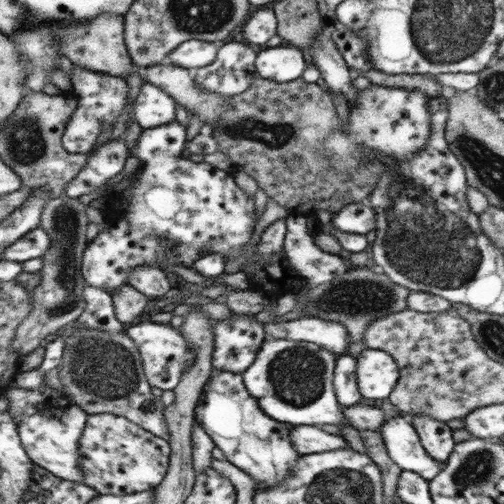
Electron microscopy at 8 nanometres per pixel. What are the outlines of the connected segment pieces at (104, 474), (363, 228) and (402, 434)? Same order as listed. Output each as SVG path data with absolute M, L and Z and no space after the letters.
M102 413L87 415L84 433L78 440L78 453L80 469L84 469L84 484L95 488L100 495L123 495L154 489L163 482L170 466L171 445L123 416Z
M366 202L347 204L332 216L332 228L340 232L365 235L376 227L374 210Z
M405 415L386 420L380 432L388 456L403 471L416 472L424 480L430 481L445 467L445 463L428 455L414 426Z

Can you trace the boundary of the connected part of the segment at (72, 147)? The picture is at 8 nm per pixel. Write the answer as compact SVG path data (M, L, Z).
M74 66L71 82L72 95L78 100L78 110L67 124L66 134L63 135L63 148L67 149L68 153L87 155L97 144L96 140L100 138L102 128L106 124L113 127L122 116L128 104L128 84L126 79L100 74L100 72L90 72L90 69L80 68L80 66Z

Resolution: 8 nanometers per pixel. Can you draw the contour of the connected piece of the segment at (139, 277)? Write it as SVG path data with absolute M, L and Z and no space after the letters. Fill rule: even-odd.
M136 266L130 270L129 286L138 290L146 297L154 297L158 300L170 291L172 284L162 269L152 266Z

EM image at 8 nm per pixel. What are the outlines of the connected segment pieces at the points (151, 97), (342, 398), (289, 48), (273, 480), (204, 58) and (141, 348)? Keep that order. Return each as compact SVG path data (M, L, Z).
M144 83L134 100L132 120L143 129L168 124L176 118L176 100L158 85Z
M353 352L340 355L333 372L333 392L343 407L351 407L364 401L356 378L356 355Z
M292 45L259 48L255 62L258 76L279 83L301 78L307 67L301 49Z
M213 370L195 408L195 420L224 452L226 460L250 475L256 483L268 487L282 483L302 455L292 446L289 432L292 426L270 418L263 411L246 387L242 373Z
M187 40L171 52L168 62L194 71L212 64L216 60L218 48L213 42Z
M149 319L136 322L126 327L126 334L134 341L141 356L144 374L150 386L160 390L173 391L182 382L184 371L192 366L195 353L192 352L187 337L183 335L180 328L172 327L170 324L155 323Z

